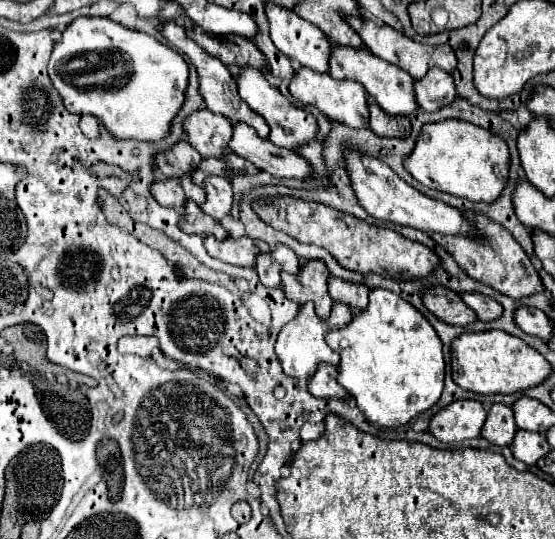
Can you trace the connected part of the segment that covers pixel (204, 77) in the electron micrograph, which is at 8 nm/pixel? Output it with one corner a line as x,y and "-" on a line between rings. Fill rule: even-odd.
163,23
161,31
167,37
167,41
173,47
177,47
181,53
185,53
191,59
191,63
197,67
197,73
199,73
199,91
201,91
201,97
203,97
207,109
213,111
213,113
225,115
231,123
247,123
249,127
253,127
257,131
257,135
261,139
269,139
269,125
265,125
265,119
261,119
261,115
257,115
255,111
251,111
247,107
247,103
241,99
241,95
237,91
235,77
229,73
229,69
219,59
213,59
209,53
201,51
201,47
197,47
197,43
193,43
187,37
187,33
185,33
185,29
181,25
177,25
177,23

